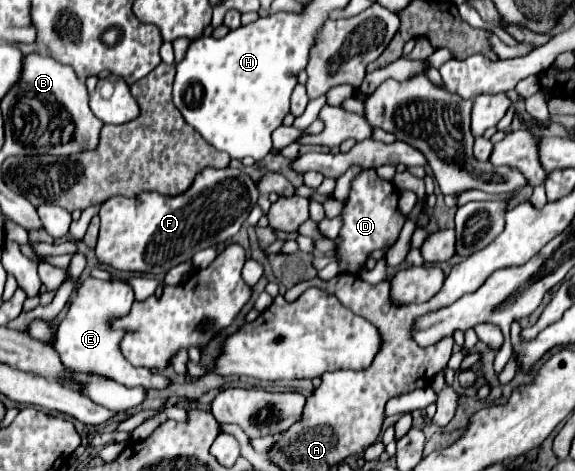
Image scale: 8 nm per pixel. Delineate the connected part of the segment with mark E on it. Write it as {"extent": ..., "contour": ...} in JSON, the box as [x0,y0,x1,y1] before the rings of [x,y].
{"extent":[54,279,170,389],"contour":[[[86,279],[76,297],[72,299],[68,307],[66,319],[60,323],[56,333],[56,345],[54,349],[60,353],[62,363],[76,373],[98,373],[104,375],[116,383],[128,385],[128,387],[144,387],[144,389],[166,389],[170,387],[170,379],[162,373],[148,371],[146,367],[132,367],[124,355],[120,353],[120,339],[124,331],[112,331],[110,321],[116,317],[128,315],[130,307],[134,303],[134,291],[124,281],[100,281],[100,279]]]}

